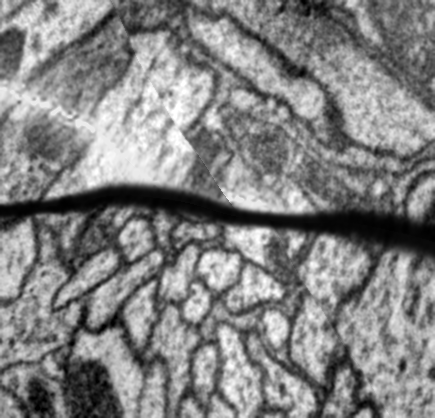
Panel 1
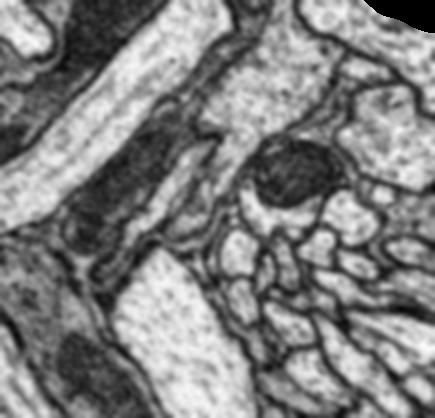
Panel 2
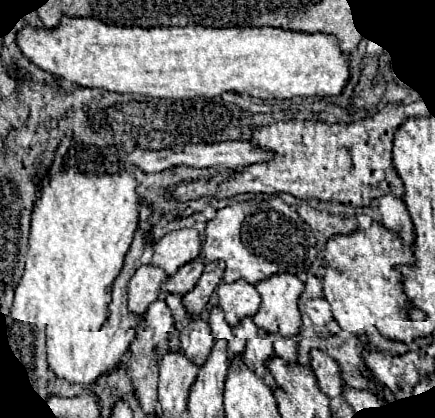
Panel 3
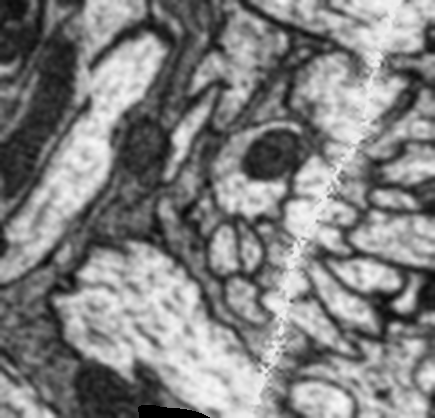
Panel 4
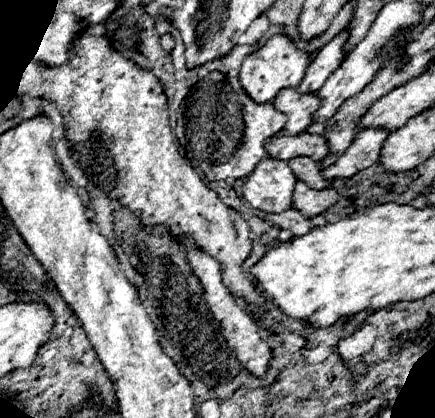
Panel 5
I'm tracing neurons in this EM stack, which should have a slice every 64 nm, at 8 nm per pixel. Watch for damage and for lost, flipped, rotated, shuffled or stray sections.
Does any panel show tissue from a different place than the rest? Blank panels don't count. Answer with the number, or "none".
none

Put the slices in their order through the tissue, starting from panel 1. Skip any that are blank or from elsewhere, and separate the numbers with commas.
1, 4, 3, 2, 5

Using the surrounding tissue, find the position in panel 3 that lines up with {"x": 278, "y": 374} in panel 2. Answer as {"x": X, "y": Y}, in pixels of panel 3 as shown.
{"x": 154, "y": 365}

